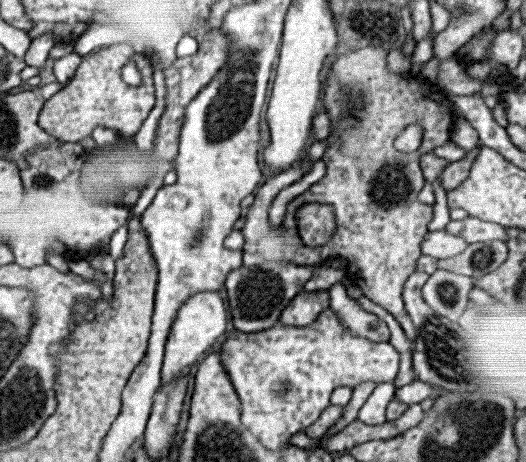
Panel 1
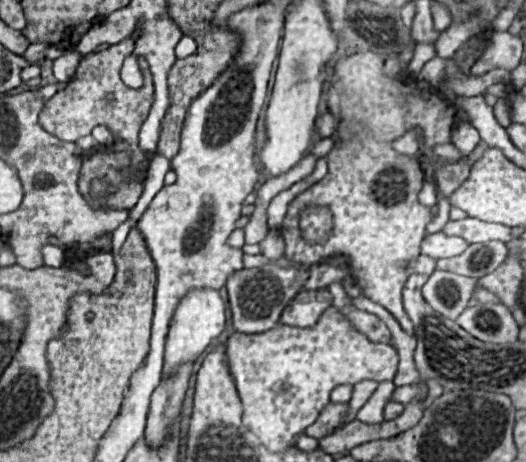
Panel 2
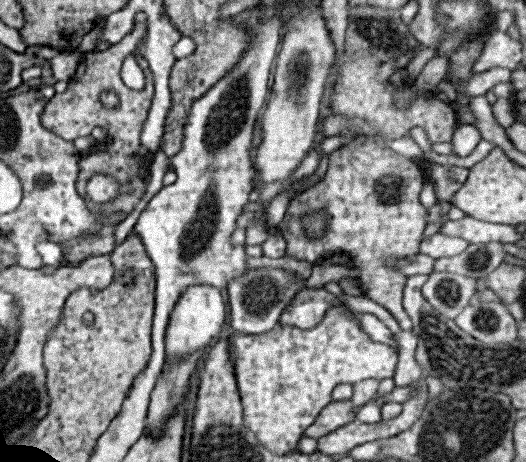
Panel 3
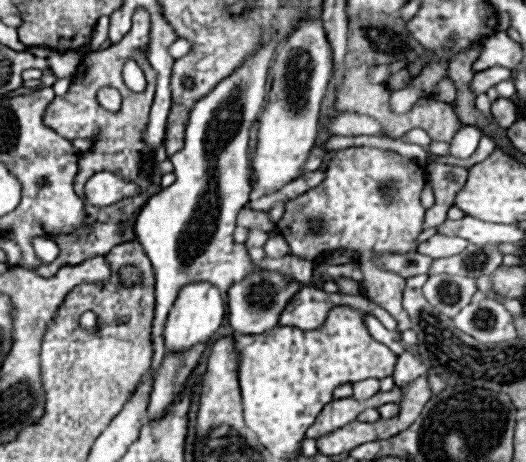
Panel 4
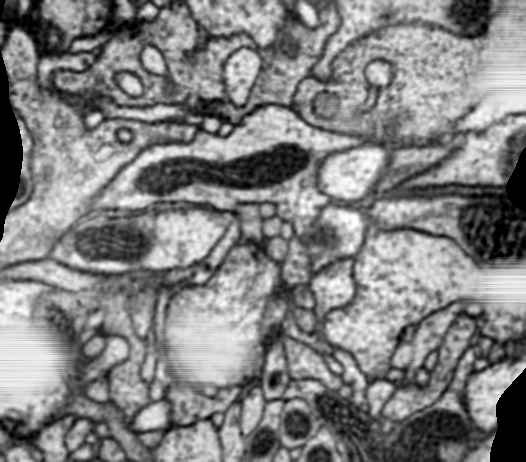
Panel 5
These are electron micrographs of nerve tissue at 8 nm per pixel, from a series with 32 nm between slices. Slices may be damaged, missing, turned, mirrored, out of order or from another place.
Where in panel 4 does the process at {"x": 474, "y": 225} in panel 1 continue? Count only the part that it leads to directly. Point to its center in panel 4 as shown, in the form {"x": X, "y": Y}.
{"x": 474, "y": 231}

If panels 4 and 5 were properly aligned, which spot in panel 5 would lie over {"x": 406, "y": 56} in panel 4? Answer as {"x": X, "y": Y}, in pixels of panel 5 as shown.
{"x": 69, "y": 348}

